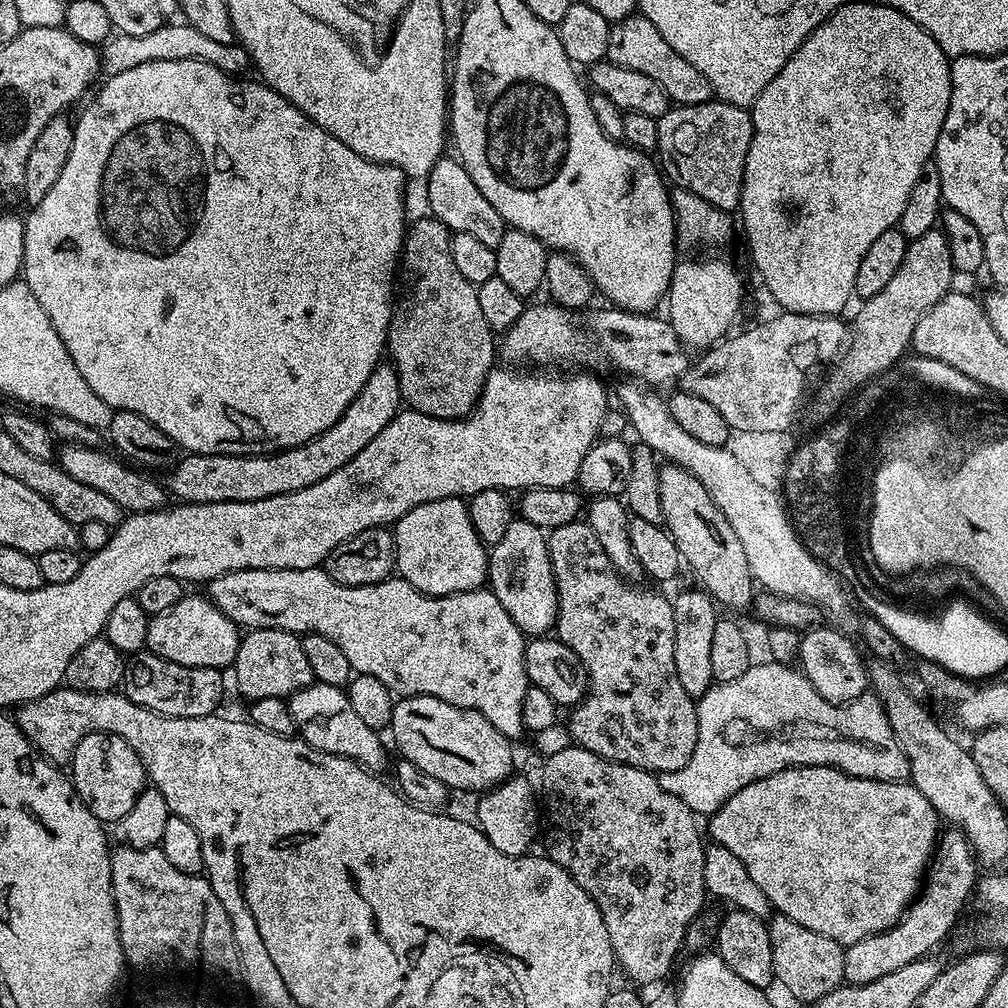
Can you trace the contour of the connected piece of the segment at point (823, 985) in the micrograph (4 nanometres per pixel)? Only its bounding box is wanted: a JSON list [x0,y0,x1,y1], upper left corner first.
[767,914,844,1002]

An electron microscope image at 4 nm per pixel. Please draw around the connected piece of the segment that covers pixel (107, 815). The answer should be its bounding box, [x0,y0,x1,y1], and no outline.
[70,732,146,822]

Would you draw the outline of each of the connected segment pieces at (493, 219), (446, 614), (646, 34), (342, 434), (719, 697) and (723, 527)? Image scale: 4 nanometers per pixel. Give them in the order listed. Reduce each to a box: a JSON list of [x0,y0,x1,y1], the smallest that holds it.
[[426,158,506,249],[206,567,530,742],[606,14,714,105],[166,362,402,504],[658,662,909,818],[658,462,754,608]]

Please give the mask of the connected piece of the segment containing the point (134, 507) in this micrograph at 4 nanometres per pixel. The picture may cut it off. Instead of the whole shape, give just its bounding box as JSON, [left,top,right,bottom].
[58,442,166,513]

